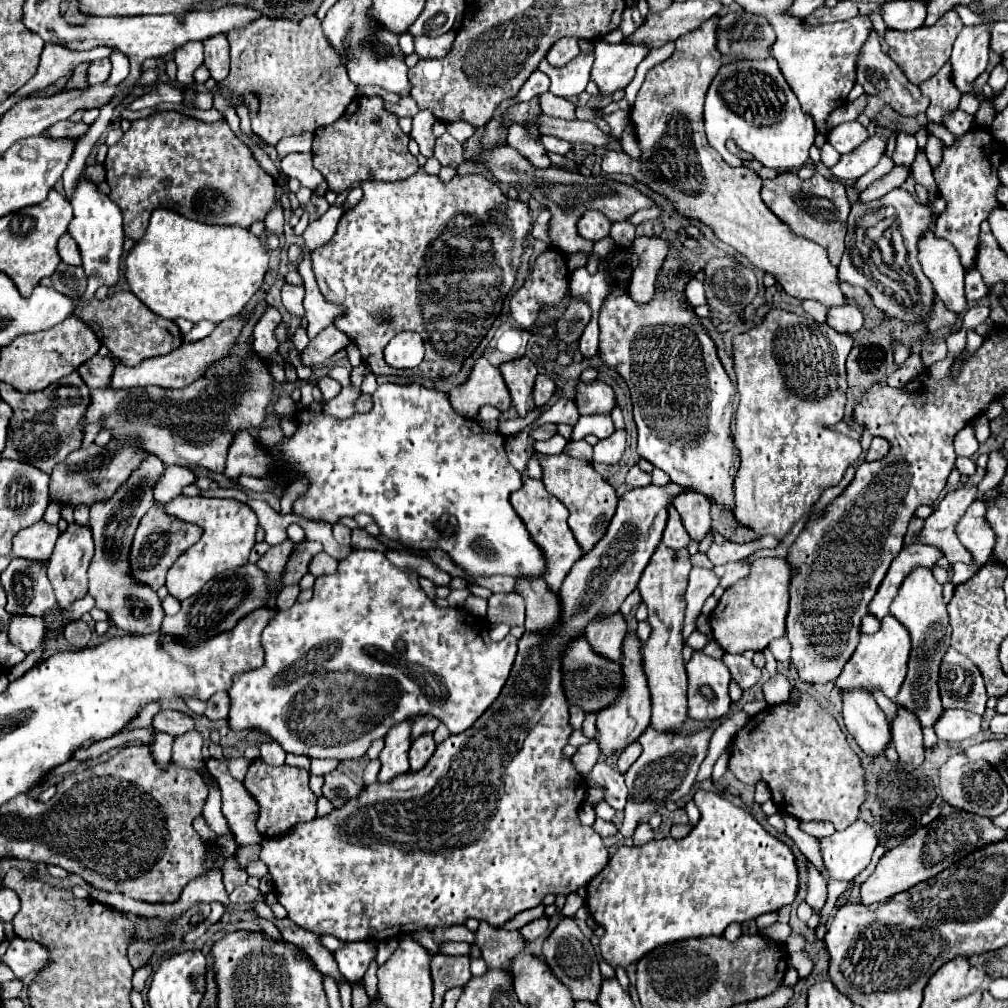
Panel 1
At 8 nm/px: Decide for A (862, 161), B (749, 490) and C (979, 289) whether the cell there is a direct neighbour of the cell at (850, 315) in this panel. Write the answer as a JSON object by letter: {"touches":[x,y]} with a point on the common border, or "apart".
{"A":"apart","B":{"touches":[836,329]},"C":"apart"}

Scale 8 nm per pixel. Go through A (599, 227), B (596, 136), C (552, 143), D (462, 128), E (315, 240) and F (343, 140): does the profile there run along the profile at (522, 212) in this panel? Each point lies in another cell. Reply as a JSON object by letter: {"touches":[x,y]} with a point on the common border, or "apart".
{"A":"apart","B":"apart","C":"apart","D":"apart","E":{"touches":[332,235]},"F":{"touches":[391,180]}}

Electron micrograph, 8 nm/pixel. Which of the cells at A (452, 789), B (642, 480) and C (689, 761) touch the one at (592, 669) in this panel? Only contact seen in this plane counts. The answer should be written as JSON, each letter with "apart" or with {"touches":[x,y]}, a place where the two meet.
{"A":{"touches":[561,670]},"B":"apart","C":"apart"}

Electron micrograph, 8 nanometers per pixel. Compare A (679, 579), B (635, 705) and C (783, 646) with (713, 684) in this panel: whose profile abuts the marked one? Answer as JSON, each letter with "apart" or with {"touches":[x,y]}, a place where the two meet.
{"A":{"touches":[686,689]},"B":"apart","C":"apart"}

